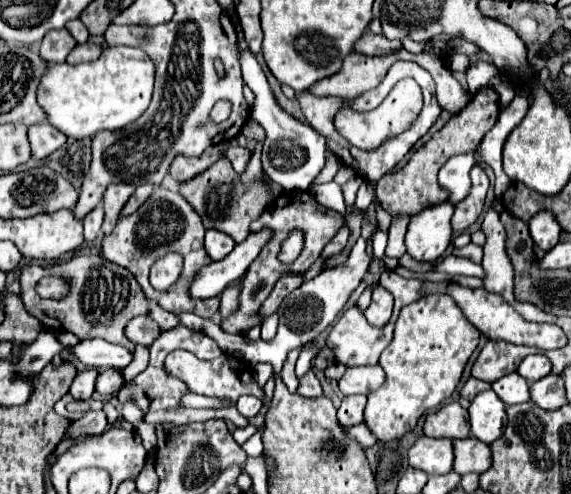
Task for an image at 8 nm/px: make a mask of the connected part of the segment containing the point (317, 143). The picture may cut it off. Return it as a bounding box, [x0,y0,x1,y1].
[236,28,326,190]

